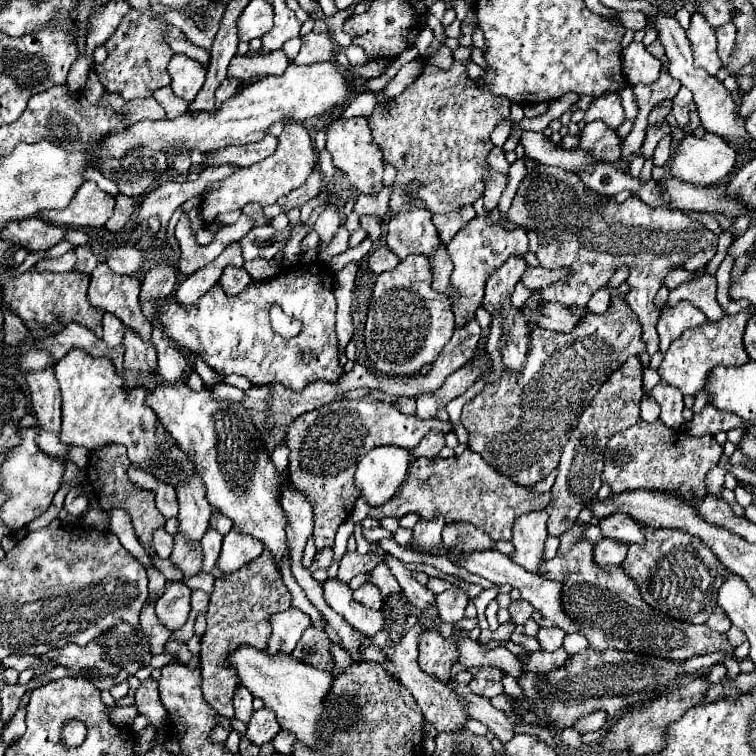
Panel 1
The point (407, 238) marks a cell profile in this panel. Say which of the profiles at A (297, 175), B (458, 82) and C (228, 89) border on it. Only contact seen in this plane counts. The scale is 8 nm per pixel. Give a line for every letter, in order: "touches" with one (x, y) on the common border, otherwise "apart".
A: apart
B: touches (411, 207)
C: apart

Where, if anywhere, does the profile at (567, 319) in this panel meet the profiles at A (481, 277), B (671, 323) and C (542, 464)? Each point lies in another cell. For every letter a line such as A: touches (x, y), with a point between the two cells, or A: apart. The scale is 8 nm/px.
A: apart
B: apart
C: touches (562, 330)

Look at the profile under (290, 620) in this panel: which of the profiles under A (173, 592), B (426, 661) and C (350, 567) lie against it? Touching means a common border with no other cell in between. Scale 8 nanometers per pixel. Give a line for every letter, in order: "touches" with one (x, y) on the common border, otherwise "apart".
A: apart
B: apart
C: apart

